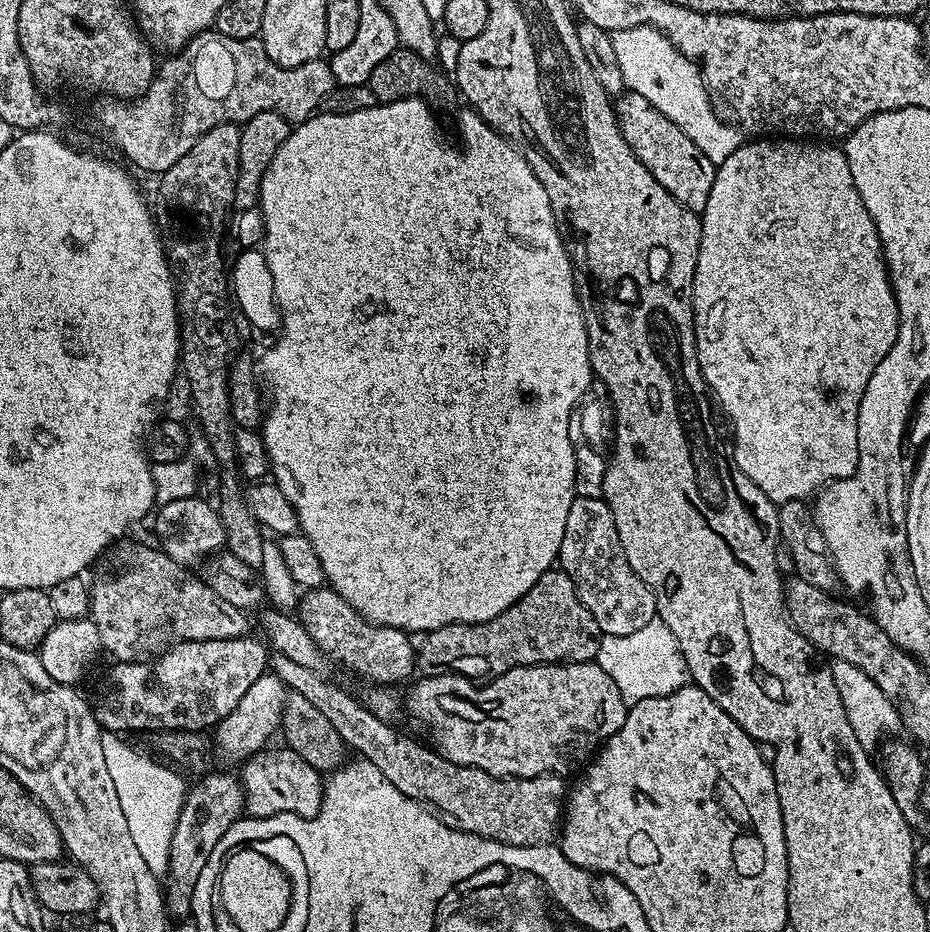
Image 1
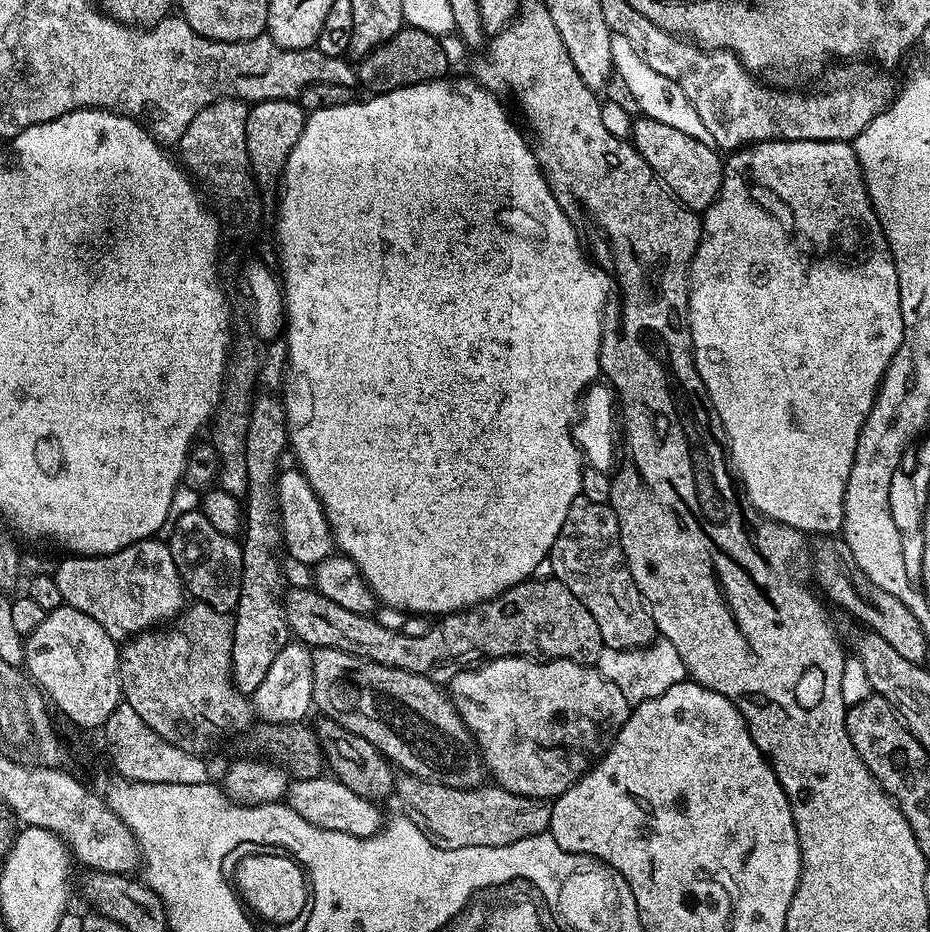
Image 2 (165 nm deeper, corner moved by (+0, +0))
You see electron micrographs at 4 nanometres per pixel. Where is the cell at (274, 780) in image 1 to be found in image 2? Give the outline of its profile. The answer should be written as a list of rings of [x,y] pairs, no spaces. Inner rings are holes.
[[[328,774],[318,778],[292,780],[288,785],[286,803],[294,810],[294,814],[306,818],[306,822],[322,830],[334,830],[363,840],[367,836],[375,836],[386,820],[386,816],[380,813],[379,803],[359,797],[349,787]]]

